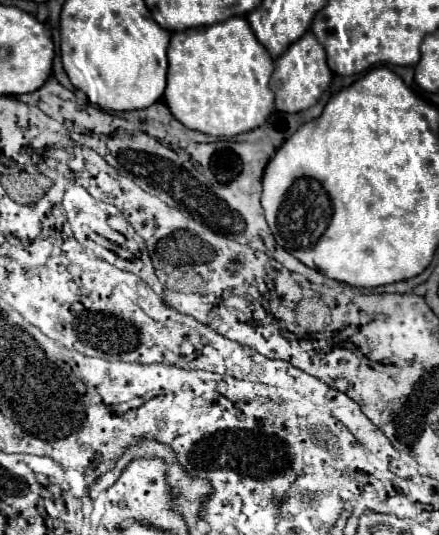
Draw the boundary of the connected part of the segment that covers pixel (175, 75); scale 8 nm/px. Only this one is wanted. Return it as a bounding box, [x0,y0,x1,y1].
[163,16,275,136]

